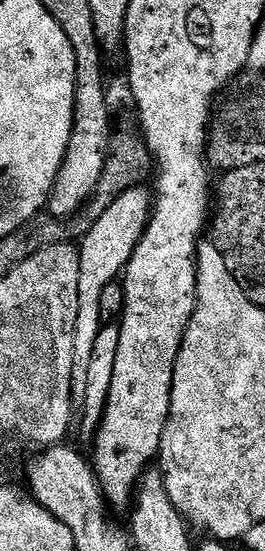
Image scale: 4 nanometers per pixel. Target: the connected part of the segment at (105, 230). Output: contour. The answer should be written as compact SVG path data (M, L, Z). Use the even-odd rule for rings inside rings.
M146 188L126 189L93 223L93 227L78 242L79 274L77 275L77 327L73 335L73 383L72 398L82 399L85 395L85 383L89 379L89 359L93 356L93 343L97 343L97 335L103 329L101 319L101 291L105 287L116 284L126 270L129 259L137 247L139 240L147 229L147 220L151 218L153 197Z

